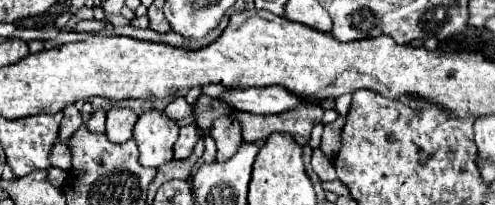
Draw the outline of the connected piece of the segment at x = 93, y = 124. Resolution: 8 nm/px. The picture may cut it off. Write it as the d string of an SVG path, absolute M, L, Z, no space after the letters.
M98 110L98 112L94 112L92 114L92 118L84 124L88 130L92 130L94 134L102 134L104 132L104 120L106 120L106 114L102 112L102 110Z

